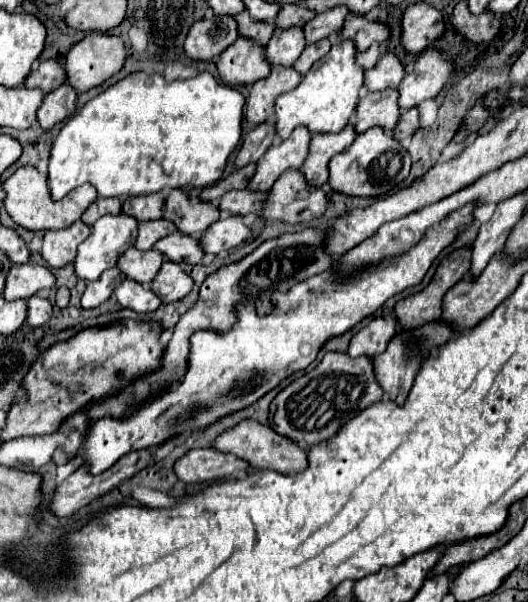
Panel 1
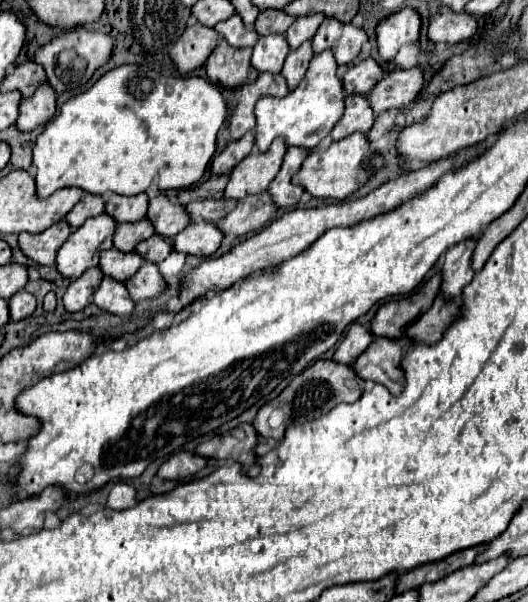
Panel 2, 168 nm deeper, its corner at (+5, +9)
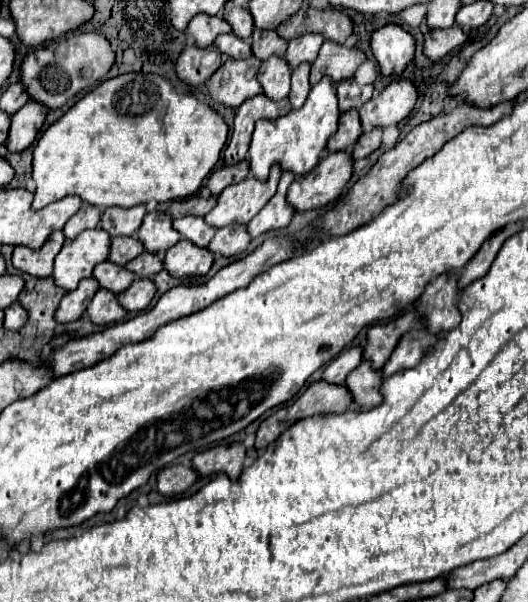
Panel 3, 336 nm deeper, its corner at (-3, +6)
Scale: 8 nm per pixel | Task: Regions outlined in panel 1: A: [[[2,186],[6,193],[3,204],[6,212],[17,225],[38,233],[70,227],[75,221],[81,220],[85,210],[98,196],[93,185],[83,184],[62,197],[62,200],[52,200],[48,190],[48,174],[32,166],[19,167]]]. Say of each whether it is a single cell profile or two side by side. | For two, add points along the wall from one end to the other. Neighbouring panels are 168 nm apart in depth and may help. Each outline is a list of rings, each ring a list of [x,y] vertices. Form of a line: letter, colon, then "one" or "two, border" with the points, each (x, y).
A: one

